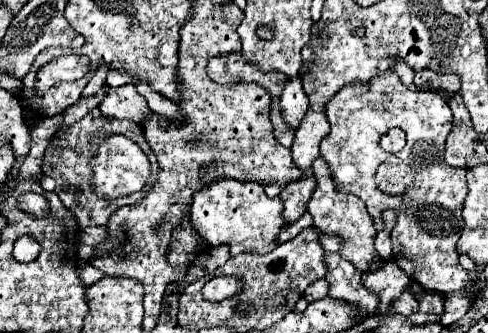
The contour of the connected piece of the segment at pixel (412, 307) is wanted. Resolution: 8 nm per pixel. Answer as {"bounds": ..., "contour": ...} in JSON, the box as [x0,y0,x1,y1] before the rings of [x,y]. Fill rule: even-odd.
{"bounds":[393,287,419,317],"contour":[[[409,287],[403,291],[403,295],[401,295],[397,301],[393,301],[393,313],[399,313],[399,315],[409,317],[409,315],[415,313],[417,309],[419,309],[419,303],[417,303],[417,299],[413,297],[413,293],[411,293]]]}

